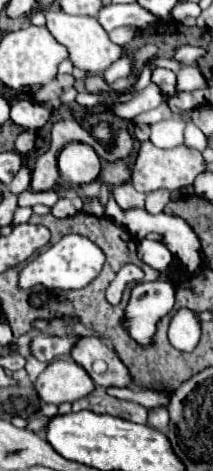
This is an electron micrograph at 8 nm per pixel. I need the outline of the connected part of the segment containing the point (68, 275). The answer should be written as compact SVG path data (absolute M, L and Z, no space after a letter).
M68 234L60 242L42 250L34 260L30 260L20 270L18 286L22 286L22 290L30 290L38 284L42 284L44 288L60 288L60 290L84 288L100 274L102 266L104 266L104 252L94 242L90 242L90 238L80 234Z

